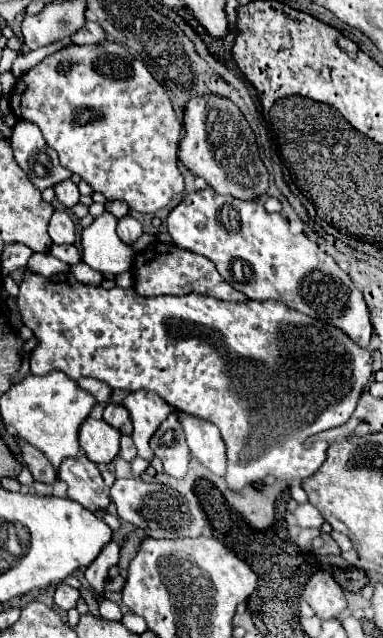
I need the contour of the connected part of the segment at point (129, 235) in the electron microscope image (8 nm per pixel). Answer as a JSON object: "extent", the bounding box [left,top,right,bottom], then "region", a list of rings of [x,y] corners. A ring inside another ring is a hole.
{"extent":[117,214,143,244],"region":[[[127,214],[127,216],[119,218],[119,222],[117,222],[117,236],[119,236],[125,244],[135,242],[141,234],[143,234],[143,228],[141,228],[141,224],[139,224],[133,216]]]}

